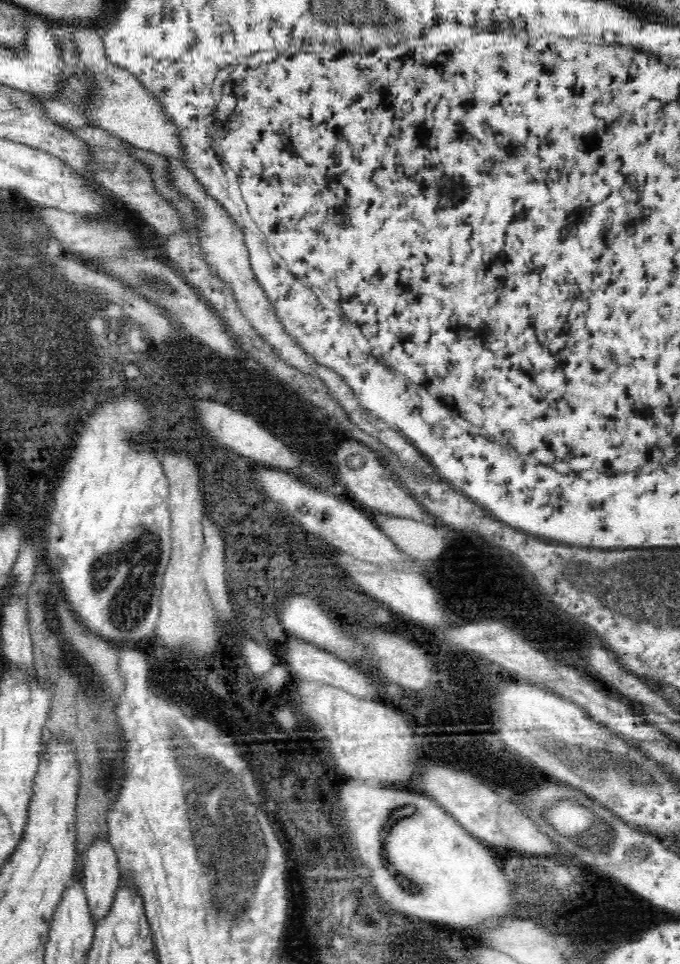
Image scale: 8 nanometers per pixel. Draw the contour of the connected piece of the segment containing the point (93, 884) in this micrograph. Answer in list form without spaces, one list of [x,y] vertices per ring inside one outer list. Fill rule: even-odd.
[[[96,839],[89,846],[83,870],[83,889],[96,926],[111,911],[120,886],[118,861],[112,848],[109,841]]]

